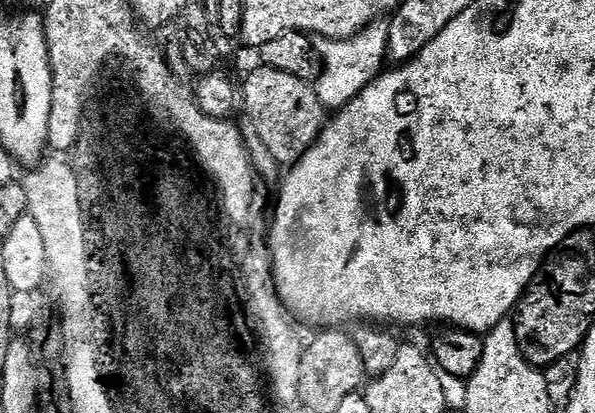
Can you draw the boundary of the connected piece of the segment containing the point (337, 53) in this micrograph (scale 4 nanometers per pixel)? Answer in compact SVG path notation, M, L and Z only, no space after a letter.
M379 19L362 33L349 37L347 41L323 40L320 45L322 72L316 78L316 88L320 103L327 110L341 111L353 97L365 91L370 82L383 72L382 64L387 64L390 48L390 26Z

